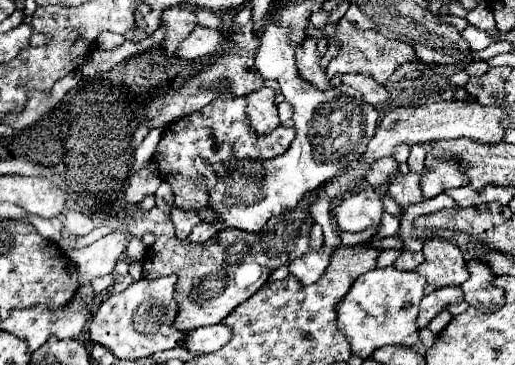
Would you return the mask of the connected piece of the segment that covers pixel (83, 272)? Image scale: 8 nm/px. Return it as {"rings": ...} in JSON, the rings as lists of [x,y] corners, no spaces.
{"rings":[[[114,230],[112,234],[96,240],[94,244],[70,252],[70,258],[78,270],[78,286],[90,284],[94,278],[112,274],[116,260],[126,250],[128,236],[124,230]]]}

